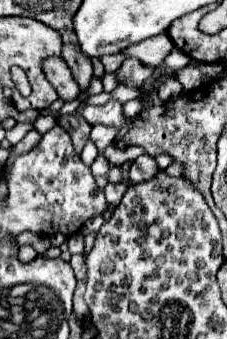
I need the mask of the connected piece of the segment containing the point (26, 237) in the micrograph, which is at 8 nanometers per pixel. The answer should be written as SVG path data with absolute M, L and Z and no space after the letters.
M23 232L16 237L18 247L30 245L35 248L38 255L43 255L45 251L51 247L51 242L48 236L43 234L34 234L31 232Z

